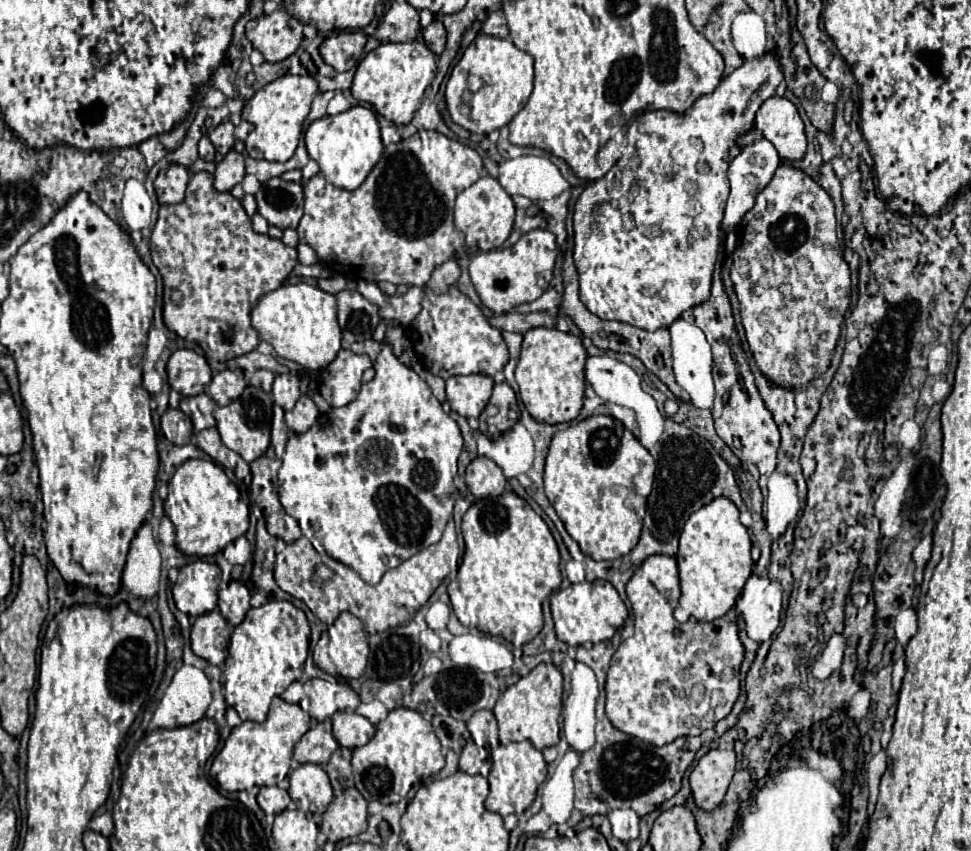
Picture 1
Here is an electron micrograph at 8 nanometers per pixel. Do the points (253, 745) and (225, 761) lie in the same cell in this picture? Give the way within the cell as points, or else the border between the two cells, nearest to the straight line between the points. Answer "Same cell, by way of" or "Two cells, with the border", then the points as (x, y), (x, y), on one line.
Same cell, by way of (249, 756)

